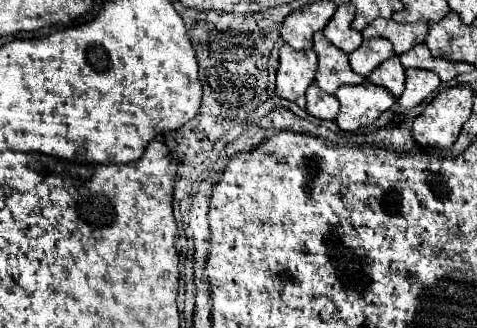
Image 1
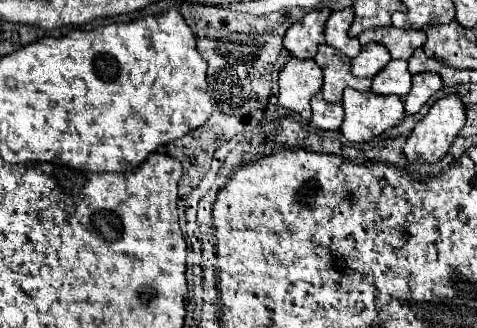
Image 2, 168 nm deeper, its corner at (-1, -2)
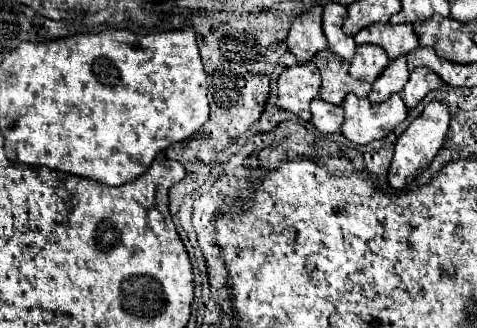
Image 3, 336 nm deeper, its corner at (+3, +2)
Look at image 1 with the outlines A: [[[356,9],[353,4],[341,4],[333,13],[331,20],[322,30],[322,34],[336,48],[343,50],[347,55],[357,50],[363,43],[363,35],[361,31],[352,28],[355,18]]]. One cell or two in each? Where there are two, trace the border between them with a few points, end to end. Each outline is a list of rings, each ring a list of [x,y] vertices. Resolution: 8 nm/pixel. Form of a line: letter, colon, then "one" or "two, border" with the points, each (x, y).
A: one

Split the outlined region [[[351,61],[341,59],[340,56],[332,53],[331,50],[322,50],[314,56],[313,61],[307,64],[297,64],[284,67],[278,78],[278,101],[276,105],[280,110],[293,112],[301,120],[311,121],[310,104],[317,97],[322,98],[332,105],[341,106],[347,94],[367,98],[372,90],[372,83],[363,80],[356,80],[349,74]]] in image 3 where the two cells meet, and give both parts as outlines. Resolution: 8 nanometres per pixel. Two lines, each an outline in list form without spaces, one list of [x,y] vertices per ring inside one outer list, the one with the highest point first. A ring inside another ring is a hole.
[[[322,50],[314,56],[314,64],[321,72],[319,97],[329,104],[341,106],[347,94],[367,98],[372,83],[356,80],[349,74],[351,61],[341,59],[331,50]]]
[[[314,61],[284,67],[277,83],[278,108],[293,112],[306,122],[311,121],[310,104],[319,97],[321,87],[321,72]]]

